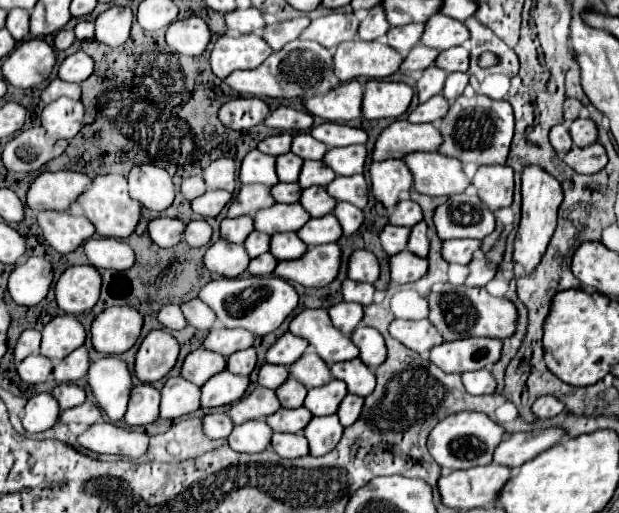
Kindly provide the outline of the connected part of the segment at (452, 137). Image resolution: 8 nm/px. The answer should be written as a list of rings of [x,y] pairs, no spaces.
[[[462,95],[452,101],[448,115],[440,123],[440,133],[444,137],[444,143],[438,149],[442,155],[456,157],[462,163],[472,161],[476,165],[504,165],[514,135],[512,107],[508,101],[494,101],[484,95]]]

